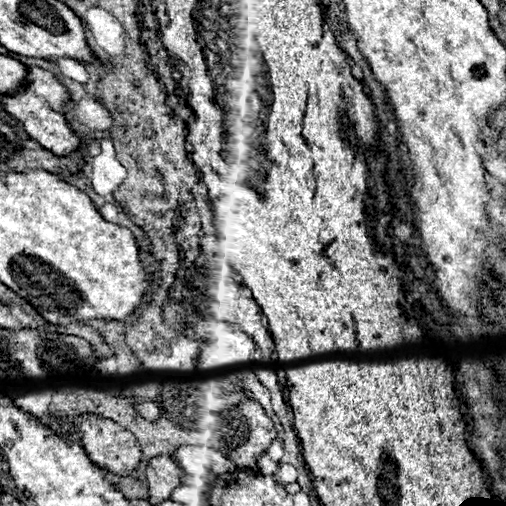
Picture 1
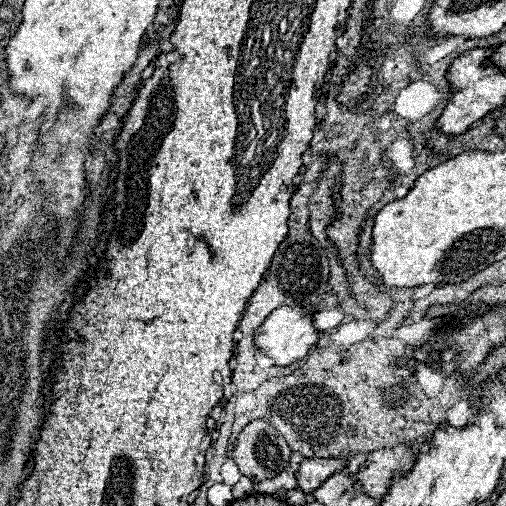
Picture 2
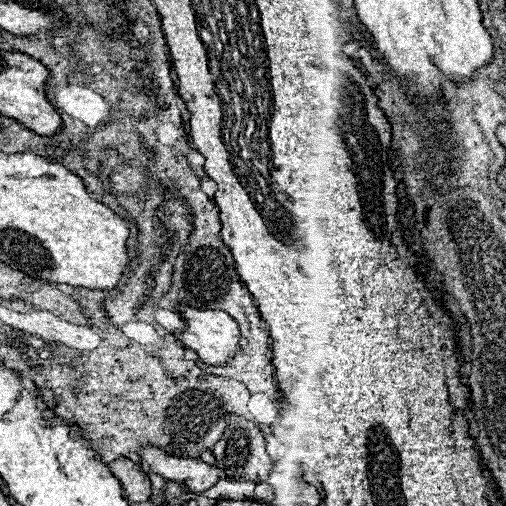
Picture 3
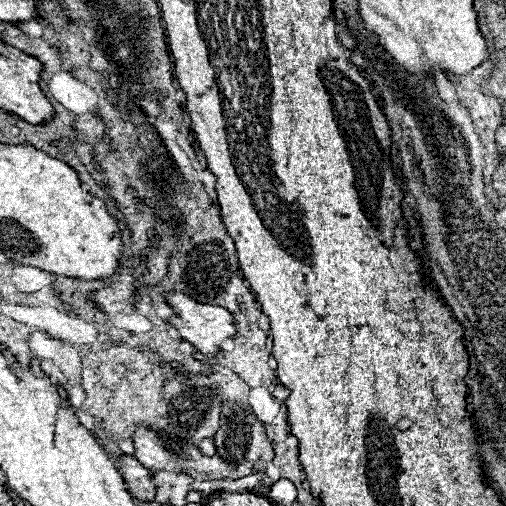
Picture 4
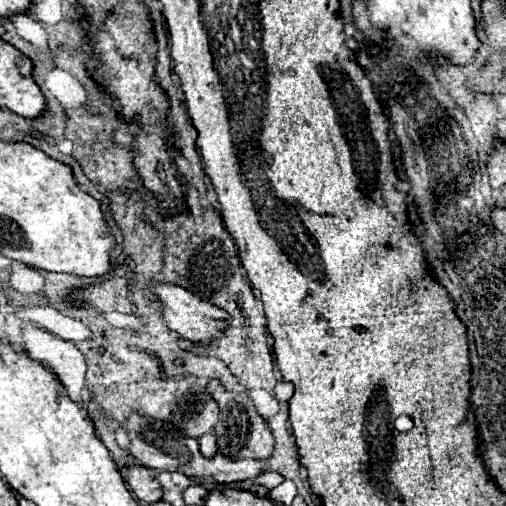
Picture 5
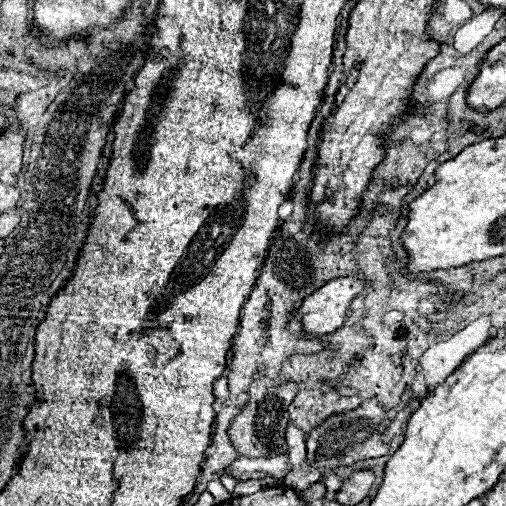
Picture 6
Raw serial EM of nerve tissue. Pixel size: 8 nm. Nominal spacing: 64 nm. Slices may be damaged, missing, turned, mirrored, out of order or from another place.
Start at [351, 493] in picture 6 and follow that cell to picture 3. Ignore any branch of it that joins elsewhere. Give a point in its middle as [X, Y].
[137, 487]

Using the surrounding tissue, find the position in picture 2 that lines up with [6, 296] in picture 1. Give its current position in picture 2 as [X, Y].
[500, 267]

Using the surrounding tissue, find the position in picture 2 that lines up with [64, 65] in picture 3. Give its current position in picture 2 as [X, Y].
[441, 60]

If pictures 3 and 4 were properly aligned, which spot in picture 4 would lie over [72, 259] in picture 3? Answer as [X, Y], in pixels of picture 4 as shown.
[72, 254]

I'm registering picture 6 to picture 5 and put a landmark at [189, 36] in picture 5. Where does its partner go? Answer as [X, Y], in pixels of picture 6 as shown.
[316, 36]

